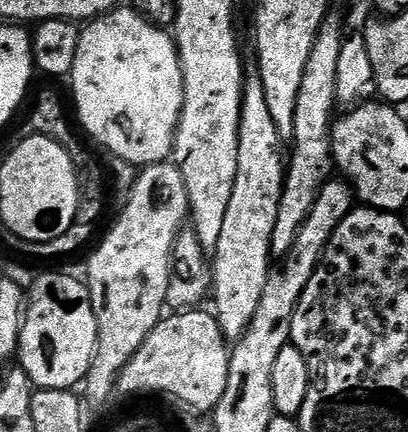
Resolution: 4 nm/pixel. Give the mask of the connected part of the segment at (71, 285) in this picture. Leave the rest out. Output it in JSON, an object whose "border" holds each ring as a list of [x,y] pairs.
{"border":[[[45,272],[27,292],[27,307],[21,321],[21,343],[19,345],[19,366],[29,375],[38,389],[76,389],[82,383],[97,352],[97,323],[88,287],[65,272]]]}

